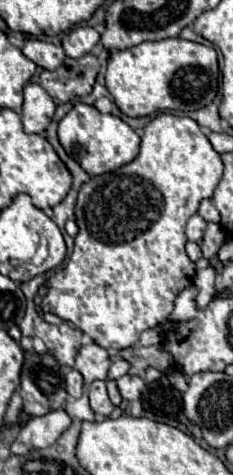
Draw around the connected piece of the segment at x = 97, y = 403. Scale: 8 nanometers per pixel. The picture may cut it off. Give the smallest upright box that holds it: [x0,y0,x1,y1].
[90,381,114,417]

